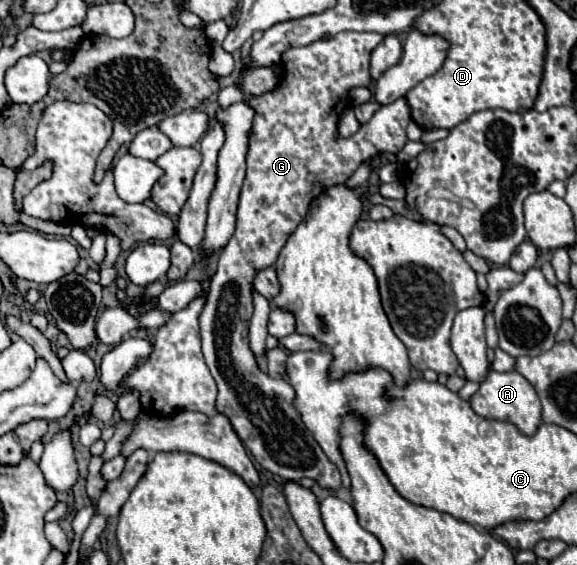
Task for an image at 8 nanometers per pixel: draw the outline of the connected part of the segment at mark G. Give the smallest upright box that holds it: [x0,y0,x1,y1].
[200,31,408,489]

